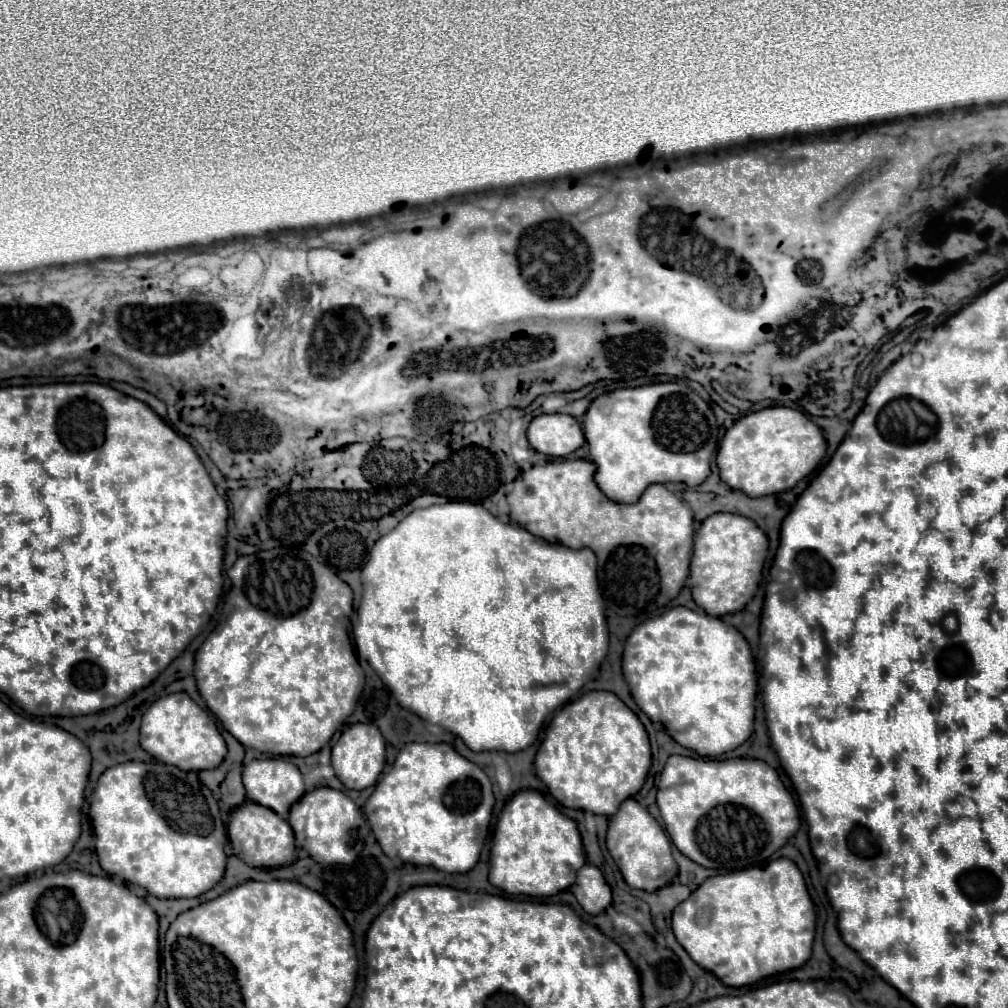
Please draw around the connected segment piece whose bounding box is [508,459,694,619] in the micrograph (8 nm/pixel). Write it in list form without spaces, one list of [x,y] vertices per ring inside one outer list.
[[[586,459],[548,461],[520,473],[514,481],[514,491],[508,495],[510,523],[528,529],[532,535],[552,543],[562,543],[570,549],[590,547],[598,557],[598,581],[606,607],[624,617],[654,617],[664,605],[668,605],[682,589],[688,577],[688,565],[692,555],[694,517],[686,501],[680,501],[664,485],[648,485],[636,503],[610,501],[594,481],[596,465]]]

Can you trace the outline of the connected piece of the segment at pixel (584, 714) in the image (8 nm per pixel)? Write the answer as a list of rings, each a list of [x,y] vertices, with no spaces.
[[[590,691],[566,703],[554,715],[534,767],[560,805],[612,817],[624,799],[642,789],[650,761],[650,741],[636,713],[614,693]]]

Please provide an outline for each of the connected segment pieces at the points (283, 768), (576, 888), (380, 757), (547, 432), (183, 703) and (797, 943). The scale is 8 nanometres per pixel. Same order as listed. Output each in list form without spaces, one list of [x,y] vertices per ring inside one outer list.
[[[282,759],[252,761],[242,771],[248,799],[288,819],[290,805],[304,795],[304,781],[298,767]]]
[[[586,863],[578,871],[576,879],[578,881],[570,887],[570,891],[574,893],[574,897],[578,899],[586,913],[598,915],[612,903],[612,889],[604,881],[604,875],[596,865]]]
[[[374,723],[348,725],[331,751],[331,764],[336,771],[336,777],[348,789],[358,789],[360,791],[360,789],[372,787],[378,781],[378,777],[382,773],[382,767],[386,762],[384,749],[386,749],[384,747],[384,737]]]
[[[538,415],[528,427],[530,445],[550,457],[566,457],[580,449],[586,439],[578,419],[572,415]]]
[[[172,693],[148,707],[142,717],[140,745],[146,753],[166,765],[182,771],[204,771],[218,767],[226,757],[226,741],[220,735],[216,721],[200,709],[186,693]]]
[[[782,857],[768,863],[766,869],[754,867],[706,879],[690,899],[674,909],[672,931],[678,943],[700,967],[716,973],[716,977],[730,987],[744,987],[760,981],[762,977],[798,969],[810,959],[816,933],[816,913],[800,869],[794,861]]]

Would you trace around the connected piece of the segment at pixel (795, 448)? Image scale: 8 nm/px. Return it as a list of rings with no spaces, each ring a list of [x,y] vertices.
[[[768,407],[738,419],[724,435],[718,449],[720,479],[748,497],[774,495],[792,489],[800,479],[810,475],[826,455],[822,429],[804,413],[788,407]]]

